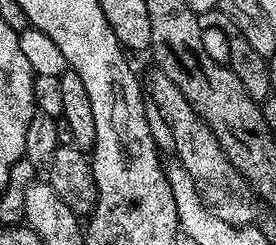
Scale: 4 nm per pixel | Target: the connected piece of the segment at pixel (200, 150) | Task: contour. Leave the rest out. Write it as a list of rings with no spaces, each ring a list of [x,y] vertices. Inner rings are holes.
[[[153,70],[151,74],[152,76],[146,79],[147,94],[151,102],[153,99],[155,110],[160,111],[170,125],[175,158],[180,166],[190,173],[194,181],[194,189],[198,189],[202,201],[212,210],[214,217],[222,217],[222,221],[230,225],[246,227],[255,224],[258,200],[252,194],[252,186],[248,184],[246,177],[242,177],[242,173],[238,173],[238,169],[230,165],[230,157],[222,153],[222,145],[218,145],[218,137],[214,137],[206,121],[202,121],[202,117],[198,117],[190,101],[186,101],[182,89],[178,89],[178,85],[174,85],[174,81],[166,77],[166,73]]]

